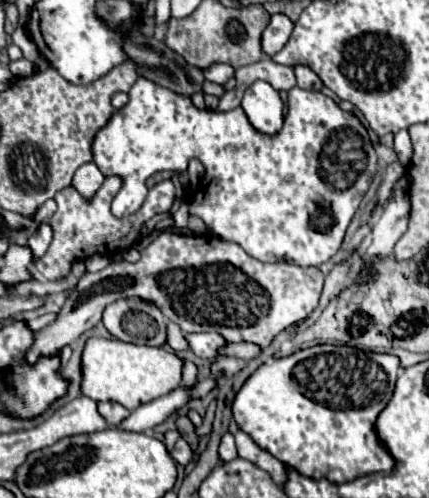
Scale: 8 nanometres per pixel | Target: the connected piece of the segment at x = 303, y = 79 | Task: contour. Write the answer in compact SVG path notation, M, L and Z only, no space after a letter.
M295 66L295 76L297 76L297 86L303 90L311 90L311 92L321 92L323 90L323 82L319 80L319 76L307 68L307 66Z

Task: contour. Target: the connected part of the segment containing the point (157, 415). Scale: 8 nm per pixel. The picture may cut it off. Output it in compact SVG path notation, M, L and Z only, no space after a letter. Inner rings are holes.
M207 378L207 380L199 382L197 386L193 386L191 390L177 388L173 392L169 392L167 396L161 396L161 398L157 398L157 400L153 400L149 404L143 404L137 410L133 410L131 416L127 420L123 420L119 428L129 430L129 432L149 432L157 424L161 424L165 418L169 418L169 416L177 414L181 408L185 408L187 402L193 396L203 398L213 386L215 386L215 380Z

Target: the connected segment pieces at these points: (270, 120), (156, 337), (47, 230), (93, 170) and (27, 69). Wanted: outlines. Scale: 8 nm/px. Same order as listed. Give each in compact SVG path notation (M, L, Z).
M253 82L241 102L249 122L263 134L275 134L283 124L283 100L269 82Z
M121 298L103 312L103 324L121 342L163 346L167 342L167 318L155 304L141 298Z
M43 222L41 228L39 228L31 238L29 238L27 246L31 248L31 254L35 256L35 260L39 260L39 258L47 252L47 248L49 248L49 244L51 244L51 234L53 234L51 226Z
M87 162L87 164L83 164L83 166L75 172L71 186L73 186L83 198L91 198L91 196L101 188L103 180L105 180L105 176L101 174L101 170L99 170L93 162Z
M21 58L21 60L17 60L17 62L11 62L11 64L9 64L9 68L11 68L11 72L13 72L13 76L15 76L15 78L31 76L31 74L35 72L35 64L33 64L33 62L29 62L29 60L25 60L25 58Z

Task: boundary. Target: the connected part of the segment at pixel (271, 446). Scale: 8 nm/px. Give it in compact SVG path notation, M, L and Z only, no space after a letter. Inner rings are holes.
M313 348L299 350L287 358L267 360L245 380L233 400L233 418L239 428L247 432L263 450L271 452L277 460L309 478L349 482L357 476L393 470L395 460L377 440L375 420L395 390L399 358L391 354L365 354L359 364L353 362L349 354L347 364L347 360L337 354L337 368L345 368L347 374L353 374L353 378L361 376L363 382L371 382L371 386L365 384L363 406L331 410L303 396L291 376L293 368L309 356L313 356Z

